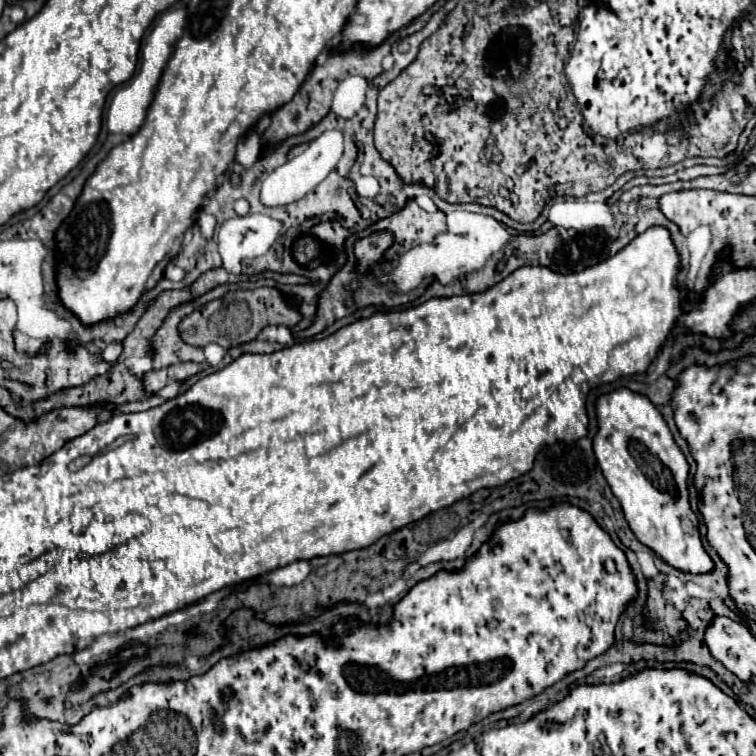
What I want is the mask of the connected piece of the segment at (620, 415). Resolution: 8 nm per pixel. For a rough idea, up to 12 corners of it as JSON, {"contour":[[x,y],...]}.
{"contour":[[647,397],[597,399],[593,451],[635,537],[713,573],[689,463]]}

